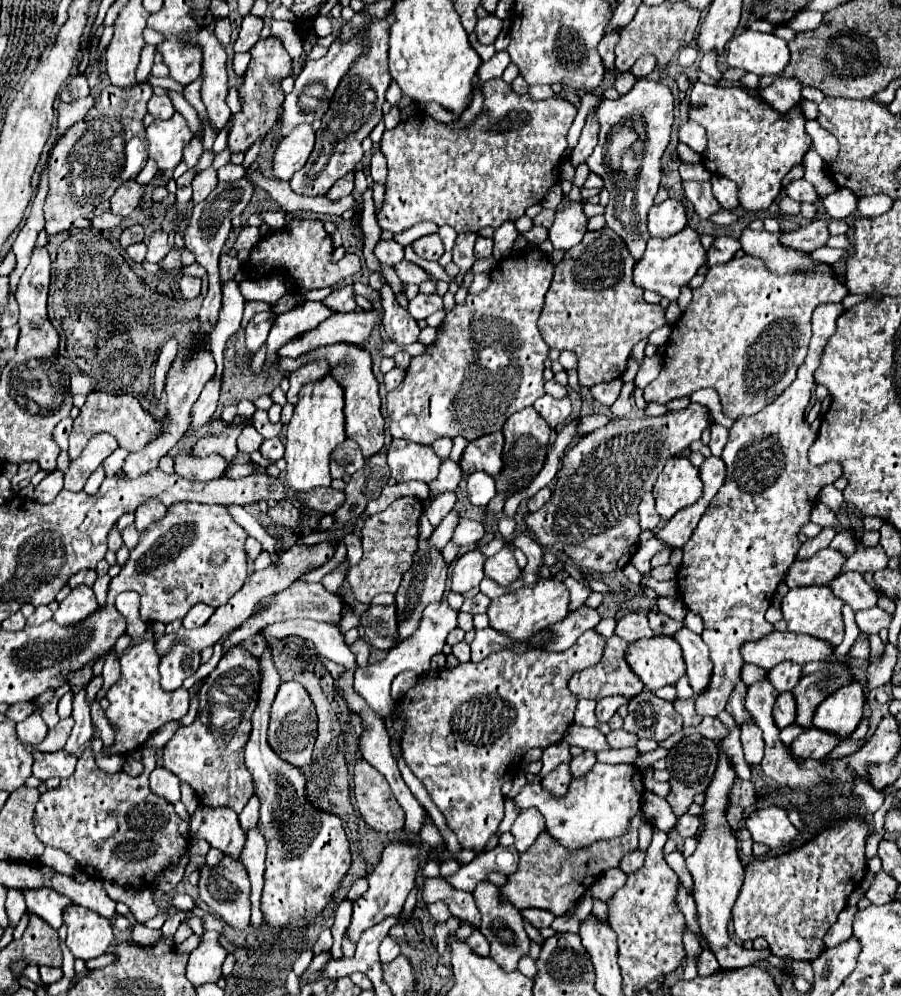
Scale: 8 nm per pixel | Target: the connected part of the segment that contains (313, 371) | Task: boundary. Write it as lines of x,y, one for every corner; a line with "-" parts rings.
323,360
309,362
309,364
305,364
305,366
297,368
297,370
293,370
293,372
289,374
291,388
287,390
287,400
289,400
291,404
295,404
295,402
297,402
297,394
299,394
299,390
301,390
301,386
303,386
303,384
307,384
307,382
319,380
319,378
323,378
325,374
329,374
329,366
327,366
327,362
323,362

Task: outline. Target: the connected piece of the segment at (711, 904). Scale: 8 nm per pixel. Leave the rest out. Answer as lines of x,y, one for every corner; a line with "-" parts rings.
721,754
717,772
713,776
711,786
707,788
707,798
703,804
705,806
705,814
703,814
705,832
699,836
697,850
693,852
693,856
687,858
687,868
693,876
693,898
695,898
695,906
697,906
697,922
699,922
701,936
707,942
709,950
715,954
719,966
725,970
751,966
759,958
769,956
769,950
759,952
753,948
745,950
745,948
737,946
727,934
727,922
731,920
731,908
733,908
737,892
743,884
743,864
737,856
737,840
733,838
733,832
725,818
725,808
729,804
729,790
731,790
735,778
737,776
735,776
729,760

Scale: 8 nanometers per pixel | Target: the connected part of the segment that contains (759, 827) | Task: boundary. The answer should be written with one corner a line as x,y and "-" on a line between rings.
777,806
759,808
751,812
743,820
743,826
751,832
753,842
763,842
769,848
791,844
793,838
797,836
797,828
789,822
785,810

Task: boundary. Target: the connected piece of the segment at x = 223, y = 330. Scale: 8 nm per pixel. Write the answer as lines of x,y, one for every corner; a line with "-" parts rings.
227,280
221,286
223,300
221,300
221,314
215,330
211,332
211,352
216,362
214,378
221,378
224,370
225,342
241,328
245,298
239,292
239,284
235,280

